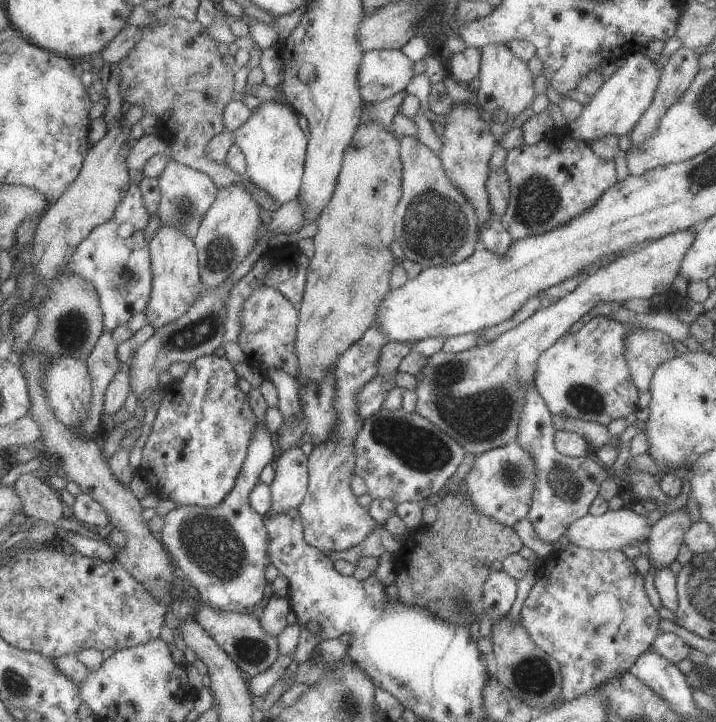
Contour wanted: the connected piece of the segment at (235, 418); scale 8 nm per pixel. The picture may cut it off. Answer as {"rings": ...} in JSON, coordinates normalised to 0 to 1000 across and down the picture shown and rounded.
{"rings":[[[284,492],[275,494],[270,501],[263,503],[261,515],[250,525],[247,529],[237,528],[230,535],[230,546],[223,557],[223,561],[219,566],[215,582],[212,582],[211,597],[203,609],[203,615],[198,619],[196,641],[191,647],[191,654],[205,666],[208,680],[215,683],[222,690],[230,690],[240,693],[246,701],[267,699],[267,701],[279,701],[284,704],[303,701],[317,684],[320,679],[325,676],[328,670],[328,663],[337,651],[339,637],[344,633],[344,623],[353,604],[353,593],[356,593],[356,573],[351,568],[346,555],[346,546],[342,546],[331,535],[332,521],[325,512],[325,506],[314,497],[314,494],[303,494],[302,492]]]}

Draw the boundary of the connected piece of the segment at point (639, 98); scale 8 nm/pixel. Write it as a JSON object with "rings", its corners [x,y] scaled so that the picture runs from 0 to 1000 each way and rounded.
{"rings":[[[894,72],[877,75],[873,84],[870,91],[862,94],[851,108],[844,109],[839,122],[825,134],[824,141],[814,147],[811,158],[791,173],[800,191],[823,199],[831,191],[848,186],[859,186],[863,190],[876,187],[912,141],[925,94],[919,94],[913,83]]]}

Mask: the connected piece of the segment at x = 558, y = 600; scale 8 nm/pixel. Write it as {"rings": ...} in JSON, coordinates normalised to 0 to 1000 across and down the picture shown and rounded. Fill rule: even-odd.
{"rings":[[[803,755],[788,763],[778,762],[749,791],[747,807],[725,848],[725,863],[739,884],[779,918],[786,970],[835,956],[842,945],[870,934],[922,877],[916,832],[898,817],[898,802],[869,763],[832,763]]]}

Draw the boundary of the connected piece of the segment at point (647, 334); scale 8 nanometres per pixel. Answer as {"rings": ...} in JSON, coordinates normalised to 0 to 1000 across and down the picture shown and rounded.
{"rings":[[[881,453],[873,465],[873,501],[892,543],[905,540],[913,511],[946,492],[940,471],[925,458]]]}

